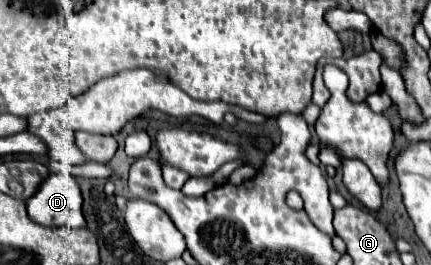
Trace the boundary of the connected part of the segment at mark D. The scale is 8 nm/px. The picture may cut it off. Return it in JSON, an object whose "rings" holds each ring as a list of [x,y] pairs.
{"rings":[[[51,174],[27,200],[27,212],[31,220],[43,226],[83,228],[85,218],[81,212],[81,204],[83,198],[75,178]]]}

